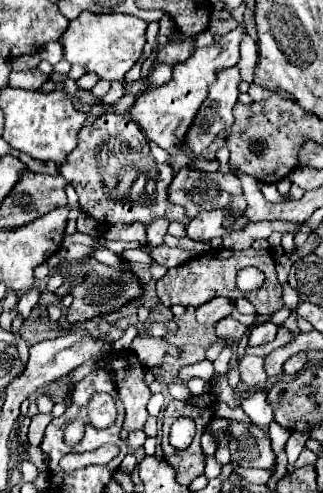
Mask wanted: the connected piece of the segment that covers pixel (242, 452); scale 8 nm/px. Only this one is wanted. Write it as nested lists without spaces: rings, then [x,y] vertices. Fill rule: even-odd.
[[[232,421],[230,451],[232,459],[242,467],[256,467],[256,469],[274,467],[274,453],[270,447],[268,431],[256,425],[244,425]]]

